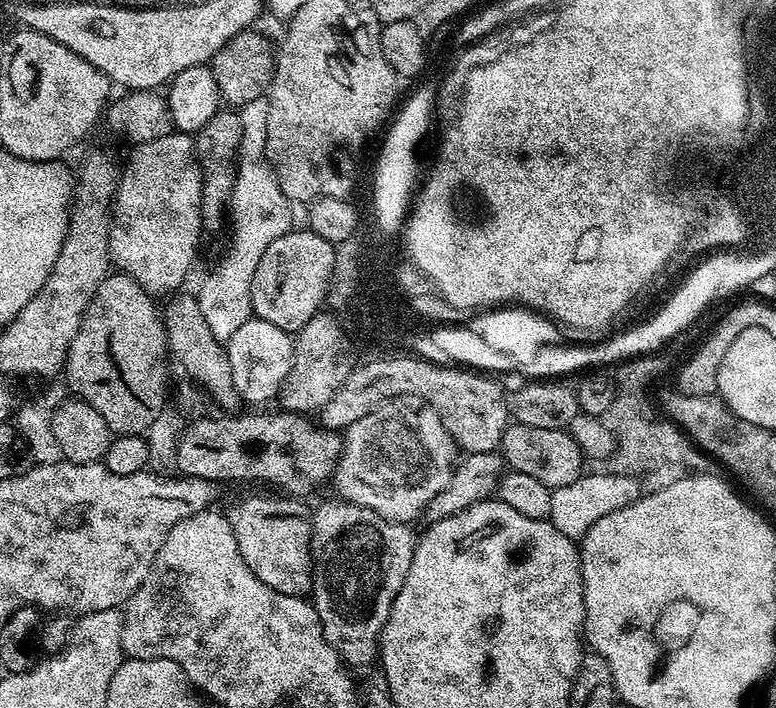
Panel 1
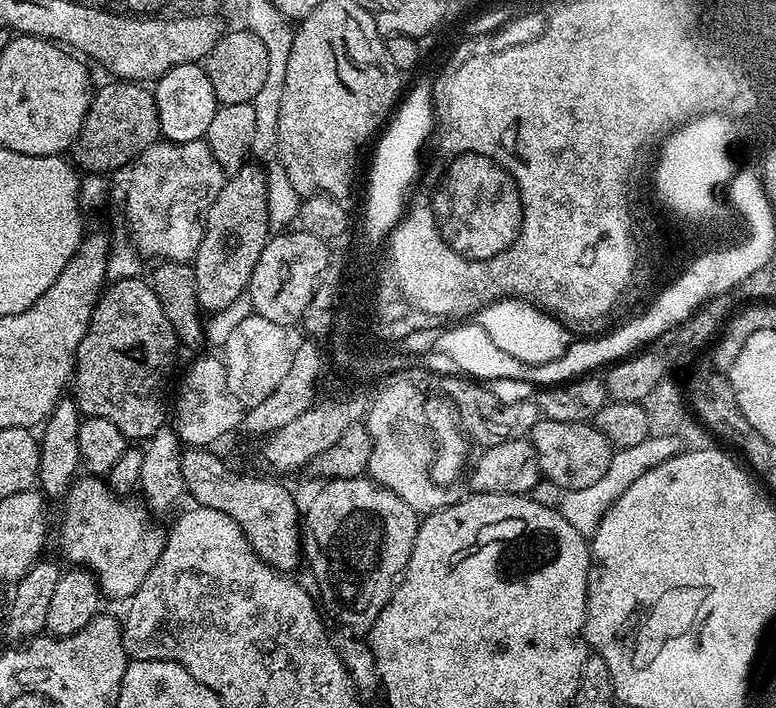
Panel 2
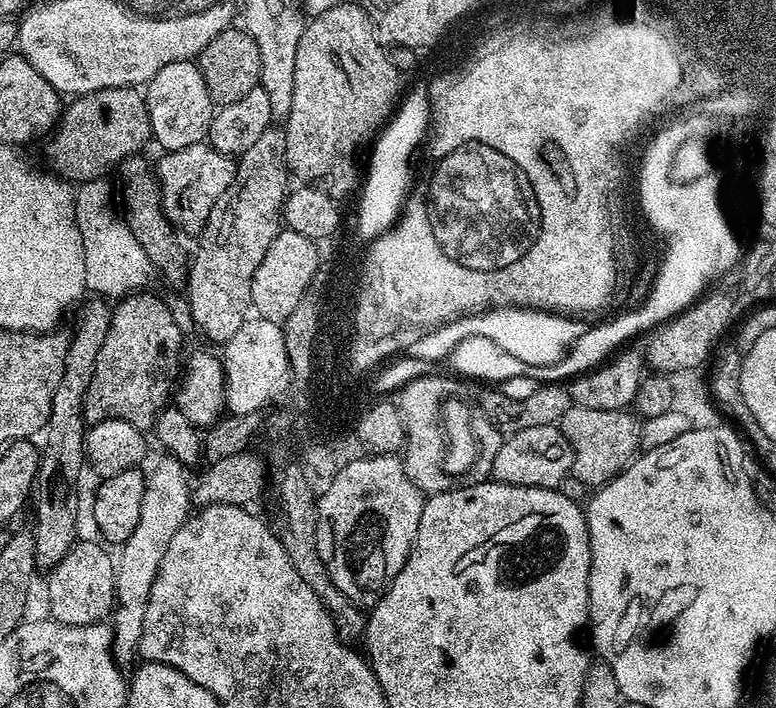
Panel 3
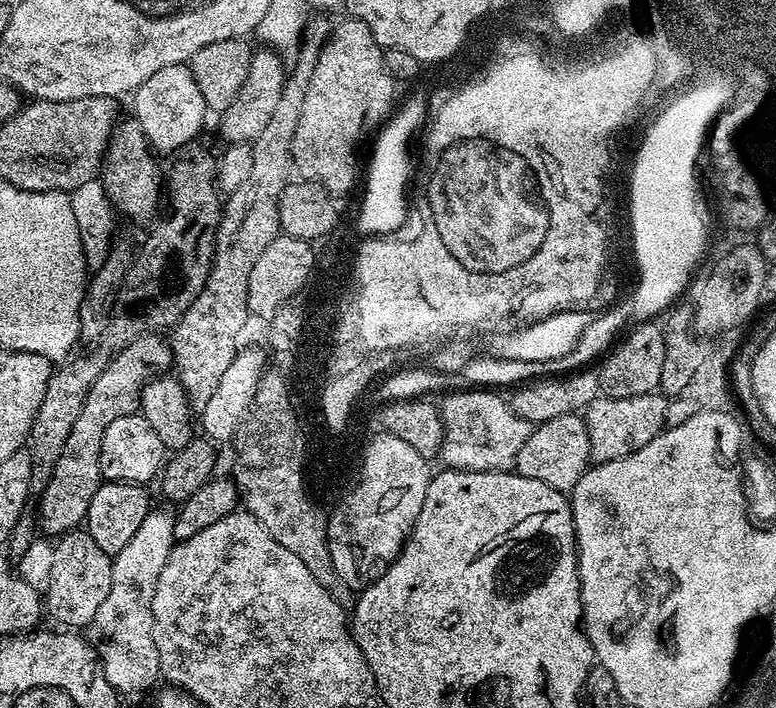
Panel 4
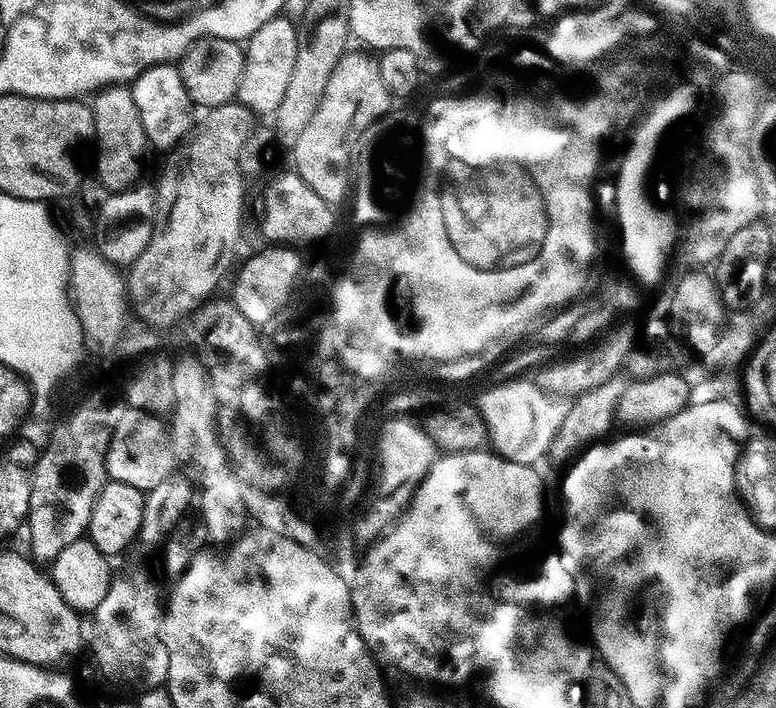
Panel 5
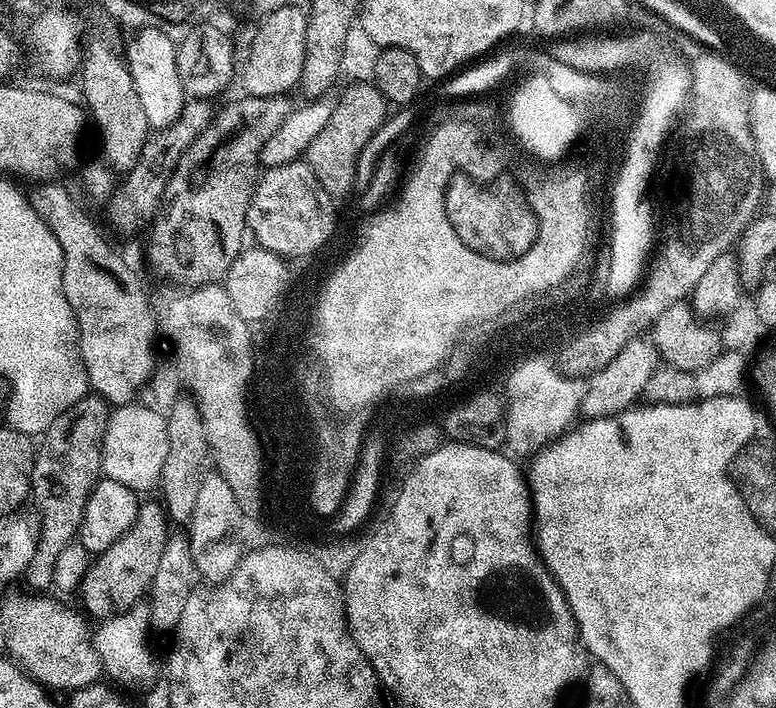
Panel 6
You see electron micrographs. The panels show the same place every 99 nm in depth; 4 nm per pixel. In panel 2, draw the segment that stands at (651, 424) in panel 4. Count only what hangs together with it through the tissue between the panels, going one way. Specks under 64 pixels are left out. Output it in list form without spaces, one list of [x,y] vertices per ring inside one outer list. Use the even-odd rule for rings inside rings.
[[[542,418],[533,426],[530,439],[541,477],[554,482],[564,492],[594,486],[594,482],[606,474],[606,466],[610,466],[612,461],[613,443],[592,422],[554,422]]]

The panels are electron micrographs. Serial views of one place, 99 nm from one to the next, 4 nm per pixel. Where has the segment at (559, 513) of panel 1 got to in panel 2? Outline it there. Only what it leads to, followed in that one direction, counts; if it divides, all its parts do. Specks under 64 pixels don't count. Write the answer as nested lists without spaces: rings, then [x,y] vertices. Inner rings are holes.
[[[668,432],[649,434],[636,446],[613,451],[610,466],[606,466],[606,474],[602,474],[602,478],[598,478],[598,482],[594,482],[594,486],[564,492],[558,505],[559,510],[566,518],[566,522],[570,522],[570,526],[574,526],[574,530],[578,530],[578,534],[591,538],[598,530],[606,510],[610,510],[610,506],[614,506],[614,502],[618,502],[618,498],[622,498],[622,494],[626,494],[626,490],[630,490],[630,486],[634,486],[634,482],[638,482],[638,478],[642,478],[642,474],[646,474],[646,470],[674,458],[681,451],[680,437],[671,436]]]

